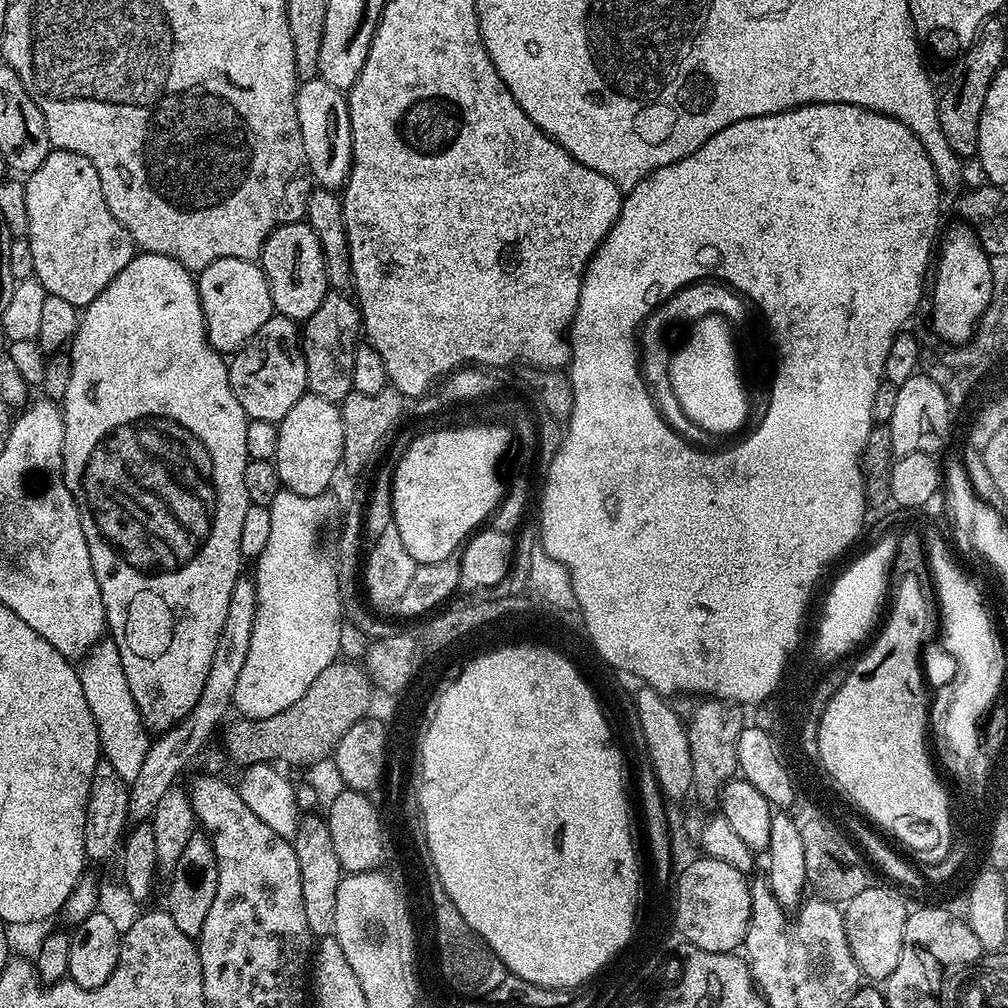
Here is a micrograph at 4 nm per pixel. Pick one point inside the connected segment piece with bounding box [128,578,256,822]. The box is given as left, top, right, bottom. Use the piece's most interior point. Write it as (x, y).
(169, 753)

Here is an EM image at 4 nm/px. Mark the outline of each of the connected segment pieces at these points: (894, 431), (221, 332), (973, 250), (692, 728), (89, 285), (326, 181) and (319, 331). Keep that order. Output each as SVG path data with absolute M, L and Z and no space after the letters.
M917 374L898 385L898 398L894 401L894 414L890 414L887 427L892 439L892 450L897 457L906 454L940 454L952 436L954 413L948 405L940 382L931 375Z
M218 258L198 273L196 289L208 340L212 349L221 354L236 353L274 314L268 279L256 260Z
M959 227L943 233L934 260L934 279L930 284L932 328L938 339L945 340L951 346L967 345L971 341L968 339L977 335L992 297L992 256L971 228Z
M704 698L699 701L700 708L692 712L692 721L687 721L688 741L690 742L690 758L694 766L694 788L704 800L715 801L721 788L737 775L736 712L728 704L715 698Z
M49 151L42 166L27 177L24 189L26 214L30 214L26 239L30 254L34 254L35 279L42 282L50 296L63 298L83 310L132 260L134 245L130 234L110 214L110 206L102 198L98 170L82 154Z
M322 79L306 80L297 87L296 109L298 126L302 130L302 146L306 150L308 171L313 181L322 188L343 189L348 180L348 172L352 169L347 95Z
M329 291L322 306L310 314L308 320L302 324L302 347L306 358L306 378L308 379L308 392L318 398L326 398L326 402L339 405L352 391L354 382L354 354L356 348L362 343L362 321L360 309L347 295Z

